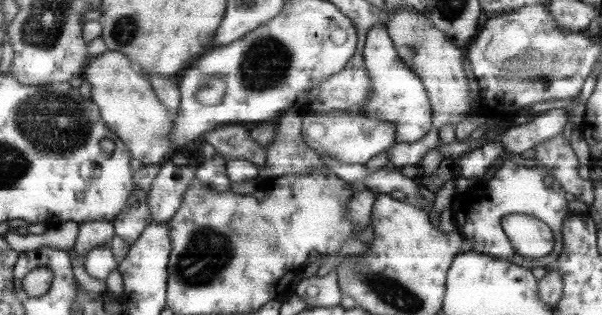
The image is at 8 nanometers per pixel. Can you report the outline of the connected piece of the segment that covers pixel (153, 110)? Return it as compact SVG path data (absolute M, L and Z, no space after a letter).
M106 50L90 61L82 77L92 86L91 99L99 105L106 125L126 145L132 158L142 161L144 166L162 164L168 159L173 149L170 132L176 119L171 118L169 109L150 87L148 79L132 69L124 53Z

